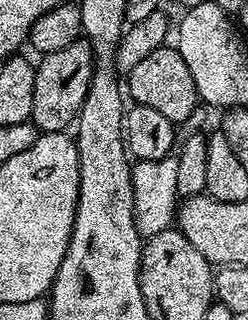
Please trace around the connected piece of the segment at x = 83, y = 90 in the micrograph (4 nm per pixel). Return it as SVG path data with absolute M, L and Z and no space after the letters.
M86 39L74 41L69 43L69 47L61 47L61 51L42 54L38 60L35 65L30 122L40 134L70 130L76 124L81 107L85 103L85 95L89 91L89 83L95 70L91 42Z

